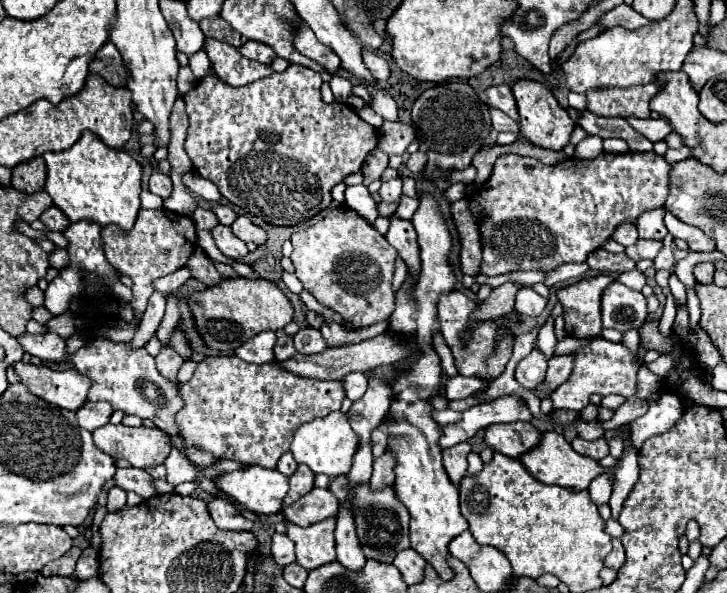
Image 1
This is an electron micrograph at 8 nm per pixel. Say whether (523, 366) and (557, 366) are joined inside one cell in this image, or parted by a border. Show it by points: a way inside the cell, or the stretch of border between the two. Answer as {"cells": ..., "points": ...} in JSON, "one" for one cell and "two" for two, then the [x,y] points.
{"cells":"two","points":[[532,390],[535,389],[538,385],[541,385],[541,382],[544,382],[549,360]]}

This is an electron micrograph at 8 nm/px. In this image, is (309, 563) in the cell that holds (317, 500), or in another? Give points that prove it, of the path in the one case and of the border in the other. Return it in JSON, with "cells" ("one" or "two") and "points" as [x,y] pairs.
{"cells":"two","points":[[286,522],[299,525],[300,527],[309,527],[317,522],[324,521],[328,517],[337,516]]}

